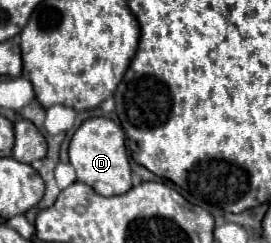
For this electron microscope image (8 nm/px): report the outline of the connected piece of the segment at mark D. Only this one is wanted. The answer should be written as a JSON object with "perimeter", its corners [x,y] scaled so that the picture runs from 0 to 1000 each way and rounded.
{"perimeter":[[[336,481],[299,506],[255,588],[255,663],[284,704],[284,737],[343,770],[380,811],[446,802],[483,778],[483,687],[461,613],[461,547],[395,481]]]}

